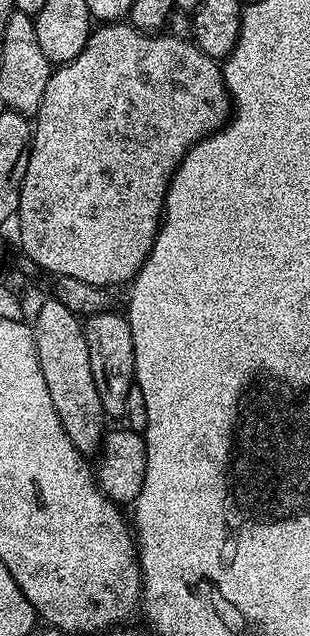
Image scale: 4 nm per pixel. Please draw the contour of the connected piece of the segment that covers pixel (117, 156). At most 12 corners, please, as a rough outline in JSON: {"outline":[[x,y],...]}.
{"outline":[[97,26],[34,116],[19,250],[113,289],[233,114],[195,42]]}

